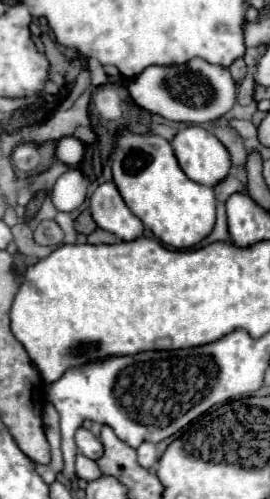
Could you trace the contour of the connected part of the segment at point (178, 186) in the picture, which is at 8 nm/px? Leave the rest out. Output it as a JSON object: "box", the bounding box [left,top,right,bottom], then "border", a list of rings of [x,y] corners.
{"box":[113,129,215,249],"border":[[[129,129],[117,131],[113,151],[113,183],[123,201],[147,229],[165,245],[189,249],[203,241],[215,225],[215,195],[211,187],[191,181],[179,167],[171,143],[159,135],[135,135]]]}

